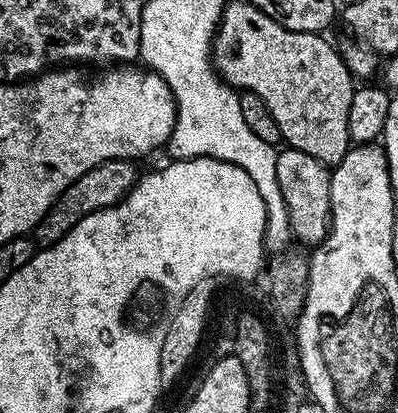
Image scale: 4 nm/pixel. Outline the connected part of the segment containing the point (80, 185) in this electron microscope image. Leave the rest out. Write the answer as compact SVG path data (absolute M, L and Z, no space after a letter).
M110 158L105 164L97 164L97 168L89 168L89 172L85 172L85 176L73 180L73 184L69 184L69 188L65 188L65 192L61 192L59 199L51 205L49 212L45 212L45 216L36 224L33 231L34 241L40 247L51 246L57 240L64 238L81 220L85 220L85 216L122 202L137 181L135 166L134 161L126 158Z

